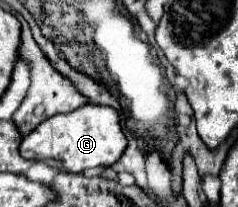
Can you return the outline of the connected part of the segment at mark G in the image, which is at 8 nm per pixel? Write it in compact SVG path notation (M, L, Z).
M85 104L73 112L57 114L45 120L33 134L21 142L23 158L35 158L63 172L83 172L95 166L113 166L125 152L127 138L119 124L119 114L111 106Z

